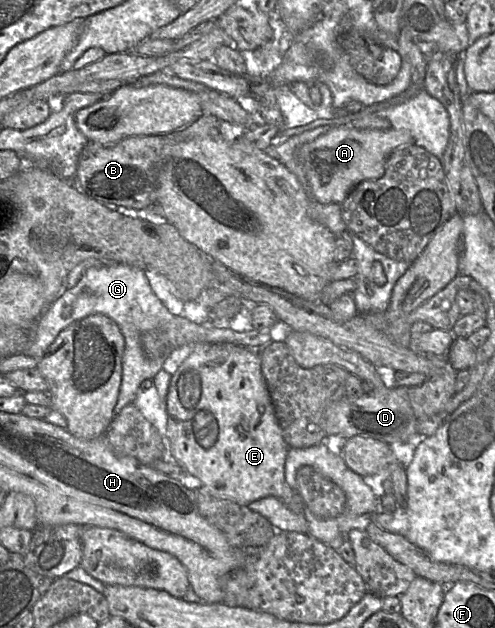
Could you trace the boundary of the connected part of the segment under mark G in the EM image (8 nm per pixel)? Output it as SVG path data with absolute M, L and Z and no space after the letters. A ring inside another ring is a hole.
M108 263L87 269L73 287L61 292L37 319L32 327L31 337L21 353L40 359L64 328L92 314L102 314L112 319L125 341L121 383L113 410L114 415L135 400L141 382L153 379L162 370L165 360L175 348L194 346L198 343L231 343L261 349L272 340L270 329L237 332L227 328L228 322L198 325L186 318L172 315L153 292L144 270L124 264ZM150 330L159 330L168 338L167 350L161 359L149 359L142 350L140 336Z

